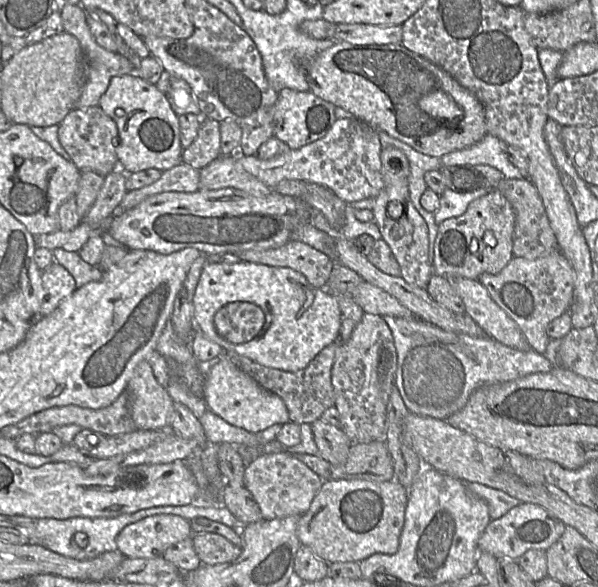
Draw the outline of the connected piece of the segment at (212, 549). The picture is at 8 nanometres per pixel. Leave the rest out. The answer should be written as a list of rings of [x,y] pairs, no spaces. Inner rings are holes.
[[[198,533],[191,536],[194,550],[202,565],[220,565],[235,561],[241,548],[215,533]]]

